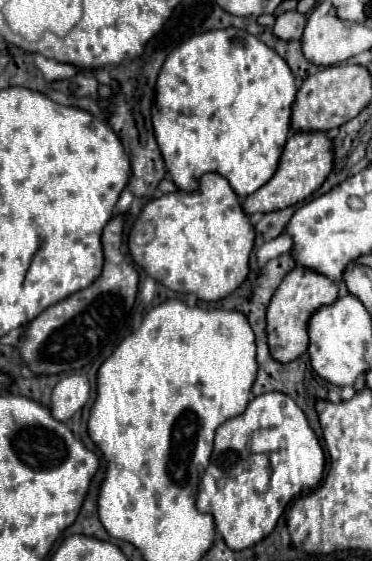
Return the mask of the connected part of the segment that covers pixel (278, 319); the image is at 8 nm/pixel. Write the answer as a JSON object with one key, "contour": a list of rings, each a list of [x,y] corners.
{"contour":[[[296,265],[276,289],[268,311],[266,311],[266,331],[270,353],[276,361],[288,363],[298,359],[308,349],[308,321],[310,317],[326,305],[332,305],[338,299],[338,285],[322,273]]]}

